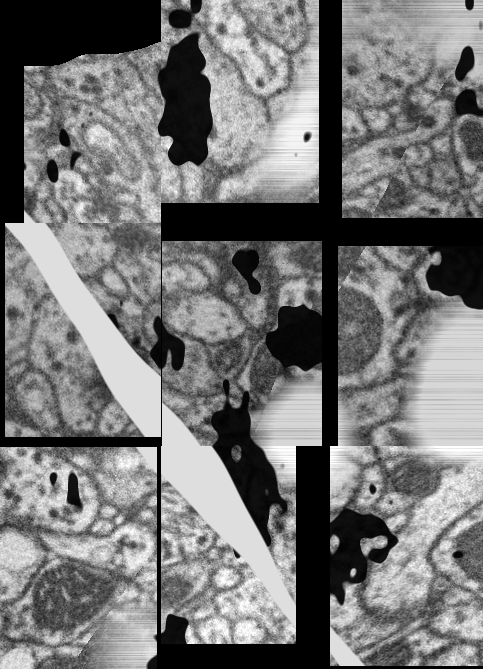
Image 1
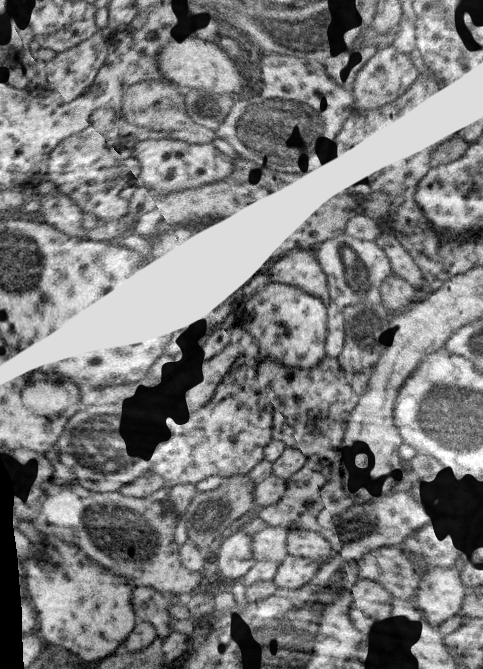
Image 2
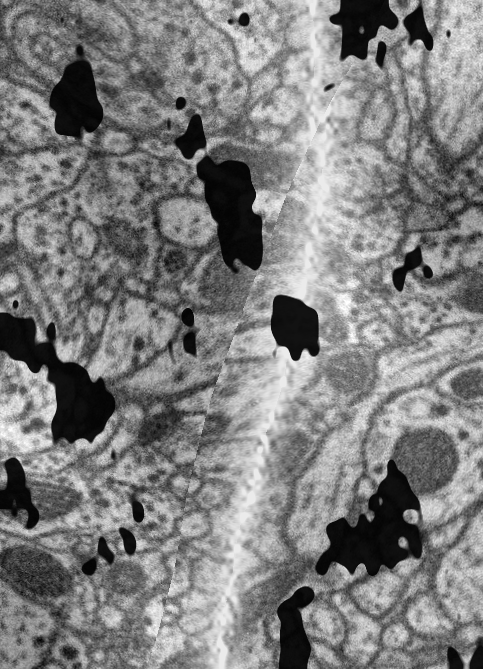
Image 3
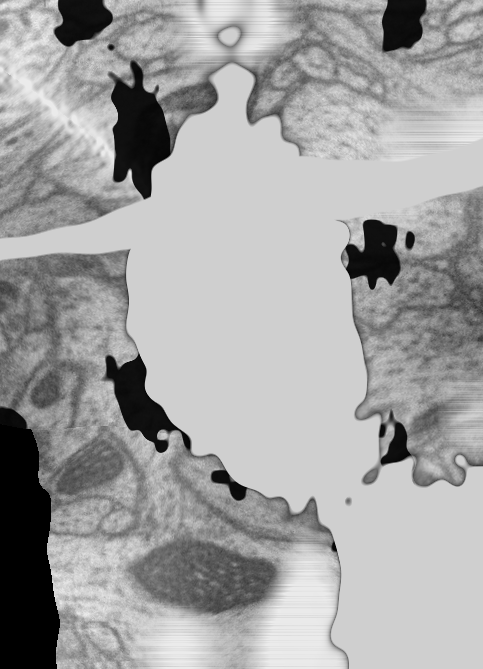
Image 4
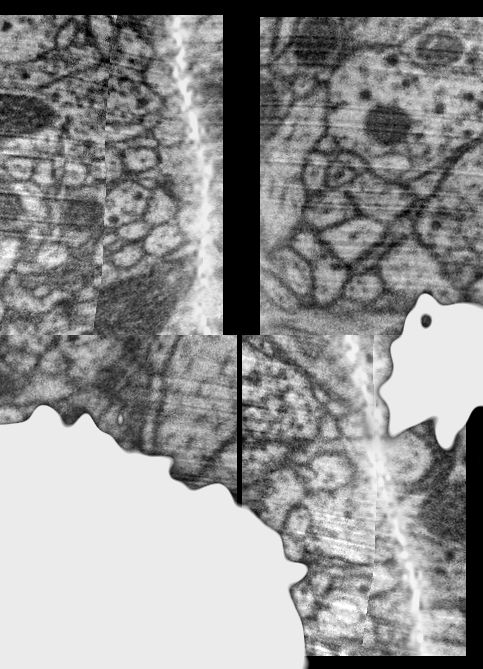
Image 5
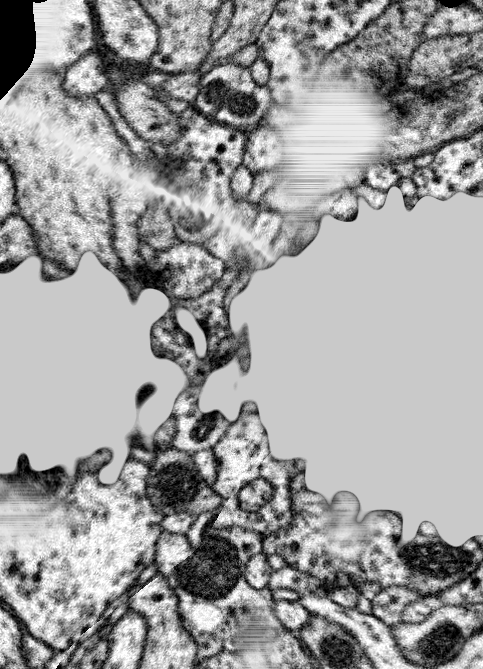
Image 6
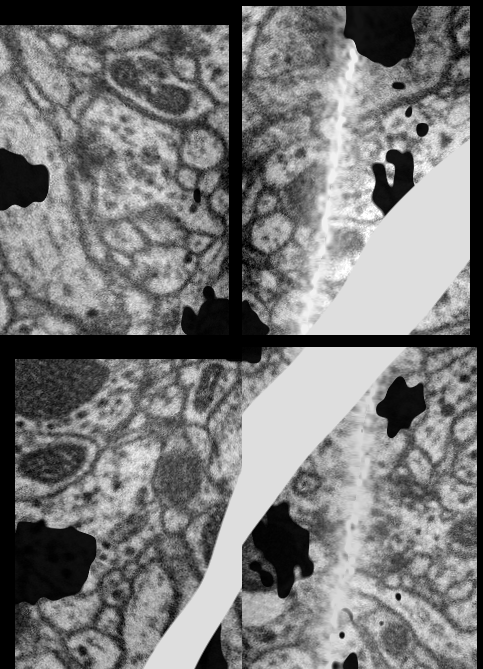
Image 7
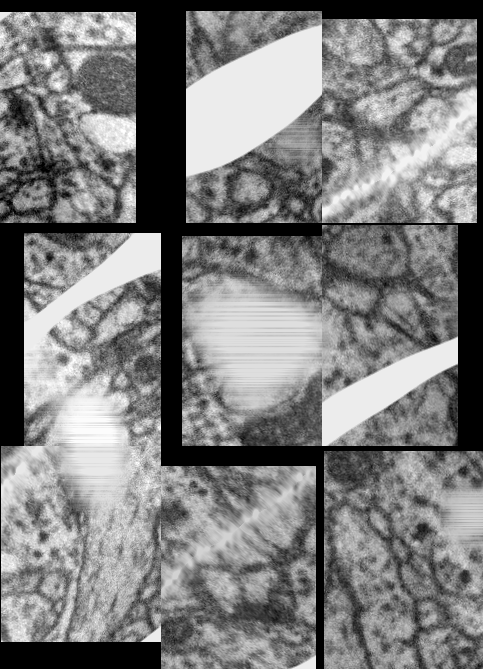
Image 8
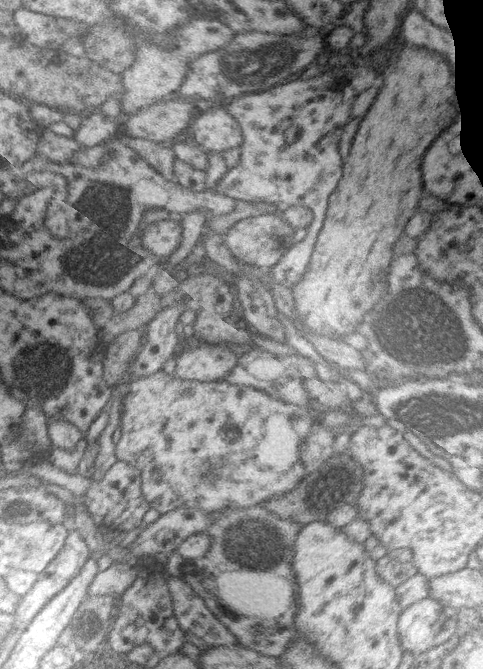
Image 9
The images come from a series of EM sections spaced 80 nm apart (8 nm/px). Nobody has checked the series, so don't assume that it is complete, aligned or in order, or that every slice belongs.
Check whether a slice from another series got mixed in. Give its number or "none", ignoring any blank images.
4

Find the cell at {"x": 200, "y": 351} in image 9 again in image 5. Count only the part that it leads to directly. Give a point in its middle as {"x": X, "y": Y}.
{"x": 450, "y": 624}

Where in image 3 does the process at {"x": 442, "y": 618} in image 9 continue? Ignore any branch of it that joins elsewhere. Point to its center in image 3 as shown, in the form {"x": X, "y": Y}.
{"x": 374, "y": 596}

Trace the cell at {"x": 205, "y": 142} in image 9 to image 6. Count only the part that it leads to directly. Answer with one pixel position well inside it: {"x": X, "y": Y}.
{"x": 263, "y": 151}

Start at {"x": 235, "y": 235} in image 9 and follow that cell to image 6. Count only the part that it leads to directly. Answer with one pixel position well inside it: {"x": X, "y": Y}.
{"x": 185, "y": 270}

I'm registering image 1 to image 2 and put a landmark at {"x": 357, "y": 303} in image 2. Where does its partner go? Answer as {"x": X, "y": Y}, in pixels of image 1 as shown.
{"x": 403, "y": 457}

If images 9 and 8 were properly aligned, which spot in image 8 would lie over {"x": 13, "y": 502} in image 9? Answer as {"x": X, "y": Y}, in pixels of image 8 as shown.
{"x": 165, "y": 619}

